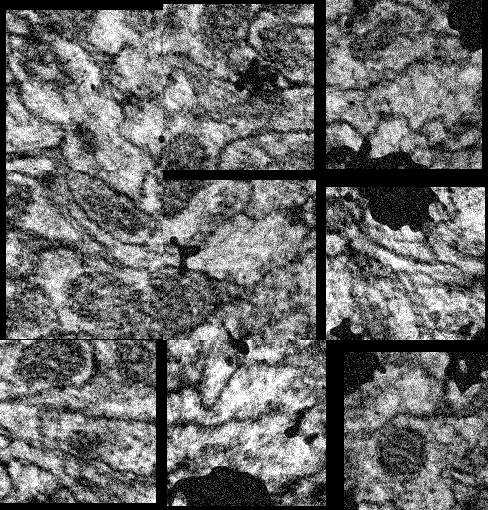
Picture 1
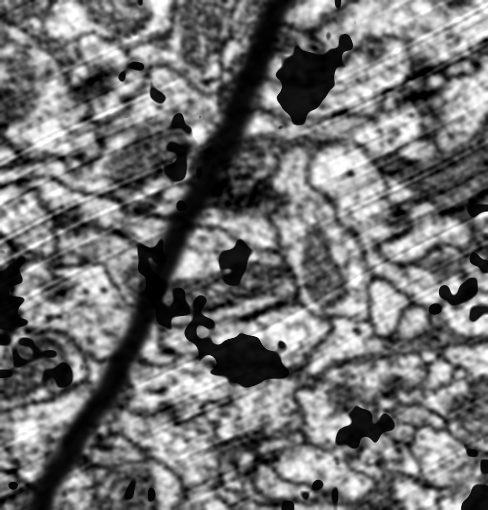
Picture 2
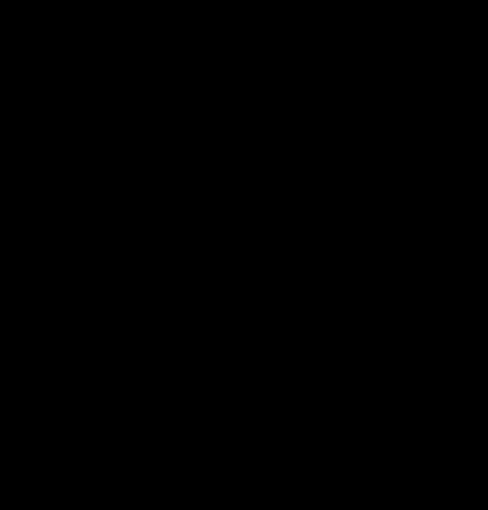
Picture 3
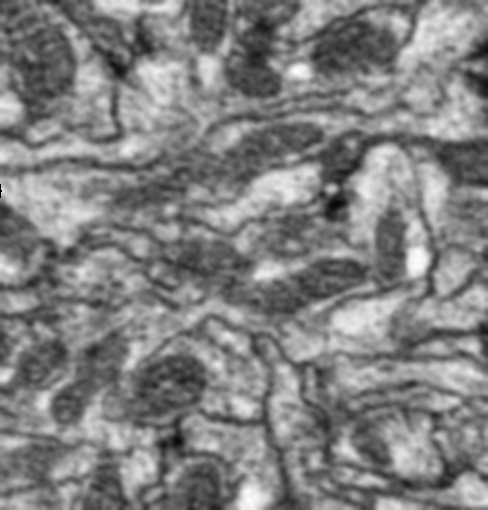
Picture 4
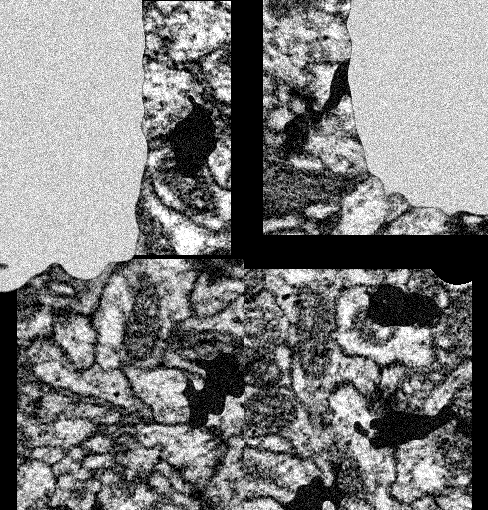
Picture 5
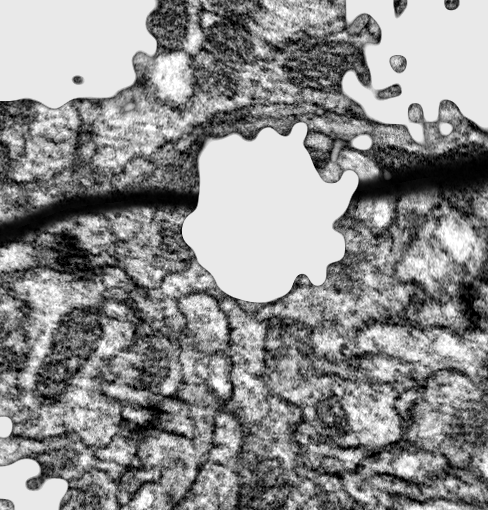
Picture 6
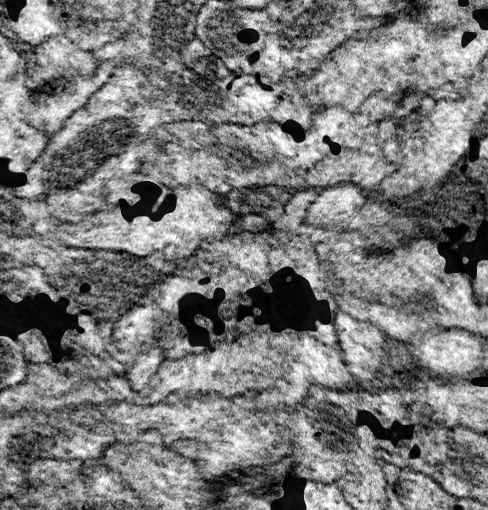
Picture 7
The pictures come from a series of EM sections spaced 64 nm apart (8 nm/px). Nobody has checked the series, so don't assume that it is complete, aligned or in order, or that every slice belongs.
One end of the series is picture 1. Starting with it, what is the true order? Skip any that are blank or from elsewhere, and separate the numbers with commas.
1, 7, 2, 5, 4, 6

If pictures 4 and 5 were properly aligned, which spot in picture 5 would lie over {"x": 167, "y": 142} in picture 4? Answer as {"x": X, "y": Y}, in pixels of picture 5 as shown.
{"x": 355, "y": 492}

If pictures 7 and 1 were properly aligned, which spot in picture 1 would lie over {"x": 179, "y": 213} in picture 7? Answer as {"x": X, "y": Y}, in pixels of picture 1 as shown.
{"x": 255, "y": 240}

